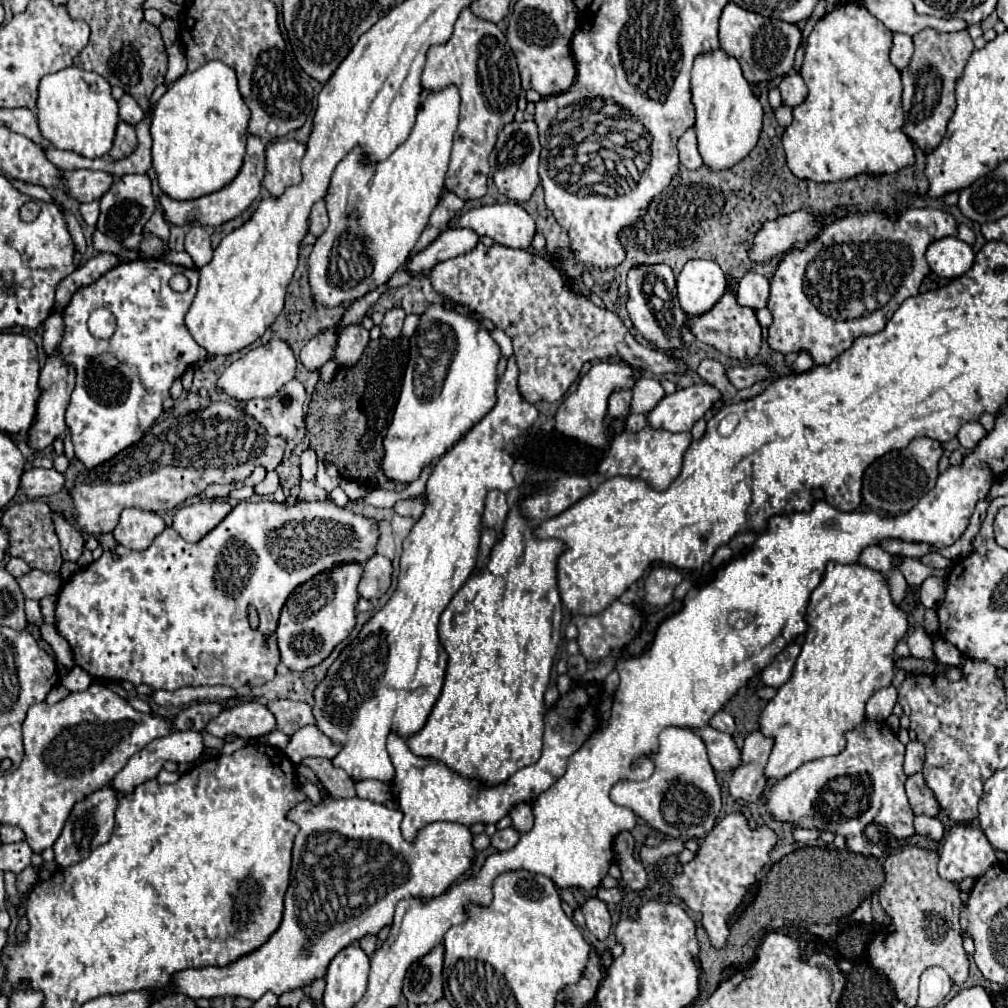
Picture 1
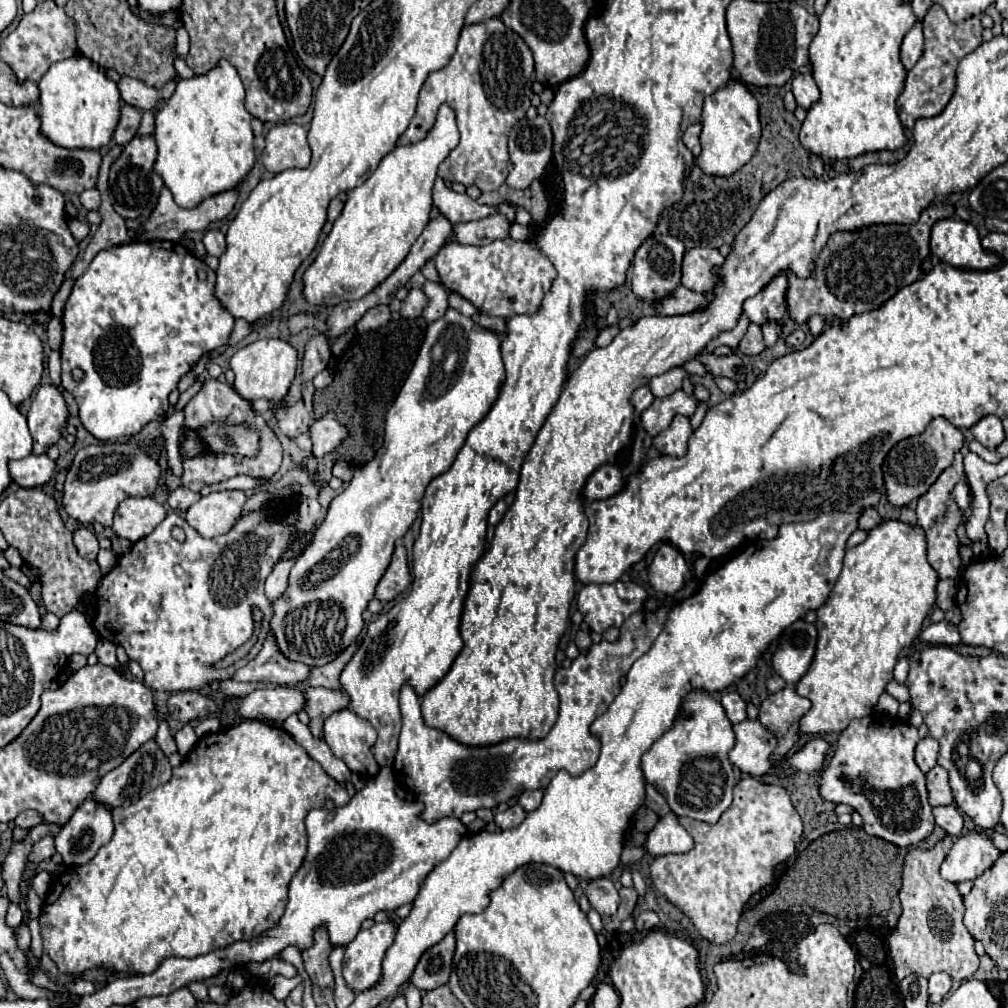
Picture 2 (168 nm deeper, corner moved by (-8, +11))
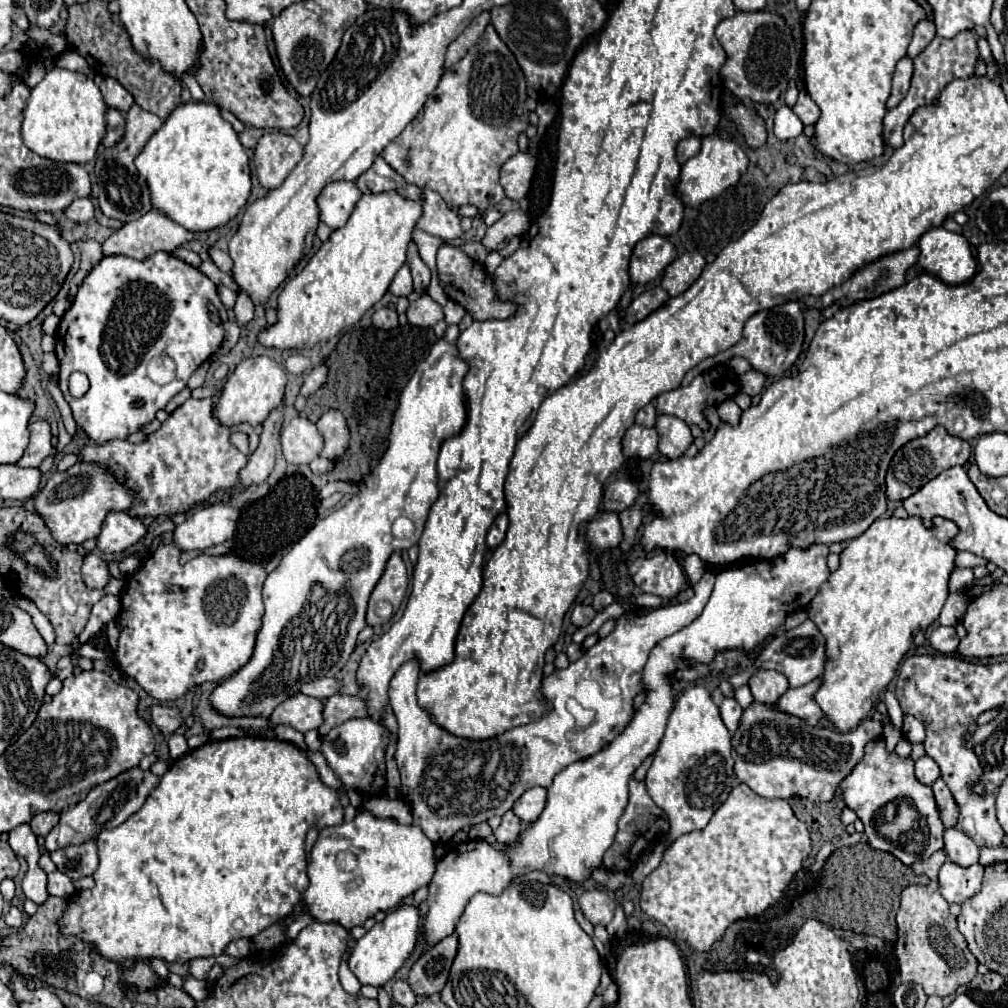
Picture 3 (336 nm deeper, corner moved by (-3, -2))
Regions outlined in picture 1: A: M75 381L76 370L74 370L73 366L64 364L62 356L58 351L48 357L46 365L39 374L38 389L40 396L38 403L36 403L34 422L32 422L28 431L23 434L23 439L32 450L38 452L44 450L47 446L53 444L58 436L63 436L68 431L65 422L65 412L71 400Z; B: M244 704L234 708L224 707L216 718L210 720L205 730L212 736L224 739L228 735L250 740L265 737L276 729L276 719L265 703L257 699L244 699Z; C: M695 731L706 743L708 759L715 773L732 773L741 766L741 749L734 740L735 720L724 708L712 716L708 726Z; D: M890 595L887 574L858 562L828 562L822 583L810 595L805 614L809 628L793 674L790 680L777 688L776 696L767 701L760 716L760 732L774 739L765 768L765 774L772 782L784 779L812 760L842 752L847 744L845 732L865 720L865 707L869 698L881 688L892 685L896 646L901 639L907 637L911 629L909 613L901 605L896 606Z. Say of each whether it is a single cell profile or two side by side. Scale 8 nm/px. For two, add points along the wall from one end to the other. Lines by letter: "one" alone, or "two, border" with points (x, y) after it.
A: one
B: one
C: two, border (709, 725), (721, 730), (733, 736)
D: one

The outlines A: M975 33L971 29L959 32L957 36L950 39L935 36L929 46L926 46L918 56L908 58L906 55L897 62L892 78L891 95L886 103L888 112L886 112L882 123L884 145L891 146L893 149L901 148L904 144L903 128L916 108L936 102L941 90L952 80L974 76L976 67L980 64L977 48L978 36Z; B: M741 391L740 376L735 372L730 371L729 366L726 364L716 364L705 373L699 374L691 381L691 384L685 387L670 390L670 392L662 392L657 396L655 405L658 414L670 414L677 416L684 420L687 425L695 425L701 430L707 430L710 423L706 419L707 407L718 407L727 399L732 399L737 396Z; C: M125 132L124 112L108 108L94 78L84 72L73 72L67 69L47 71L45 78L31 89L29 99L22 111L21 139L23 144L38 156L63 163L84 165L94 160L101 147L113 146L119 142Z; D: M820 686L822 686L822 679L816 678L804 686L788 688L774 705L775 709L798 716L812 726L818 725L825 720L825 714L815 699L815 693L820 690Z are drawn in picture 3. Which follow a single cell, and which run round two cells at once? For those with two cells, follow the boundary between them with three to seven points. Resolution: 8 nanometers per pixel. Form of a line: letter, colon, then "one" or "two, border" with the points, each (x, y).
A: two, border (912, 58), (912, 74), (909, 87), (900, 101), (888, 111)
B: one
C: two, border (107, 107), (104, 112), (105, 127), (101, 138), (101, 146)
D: one

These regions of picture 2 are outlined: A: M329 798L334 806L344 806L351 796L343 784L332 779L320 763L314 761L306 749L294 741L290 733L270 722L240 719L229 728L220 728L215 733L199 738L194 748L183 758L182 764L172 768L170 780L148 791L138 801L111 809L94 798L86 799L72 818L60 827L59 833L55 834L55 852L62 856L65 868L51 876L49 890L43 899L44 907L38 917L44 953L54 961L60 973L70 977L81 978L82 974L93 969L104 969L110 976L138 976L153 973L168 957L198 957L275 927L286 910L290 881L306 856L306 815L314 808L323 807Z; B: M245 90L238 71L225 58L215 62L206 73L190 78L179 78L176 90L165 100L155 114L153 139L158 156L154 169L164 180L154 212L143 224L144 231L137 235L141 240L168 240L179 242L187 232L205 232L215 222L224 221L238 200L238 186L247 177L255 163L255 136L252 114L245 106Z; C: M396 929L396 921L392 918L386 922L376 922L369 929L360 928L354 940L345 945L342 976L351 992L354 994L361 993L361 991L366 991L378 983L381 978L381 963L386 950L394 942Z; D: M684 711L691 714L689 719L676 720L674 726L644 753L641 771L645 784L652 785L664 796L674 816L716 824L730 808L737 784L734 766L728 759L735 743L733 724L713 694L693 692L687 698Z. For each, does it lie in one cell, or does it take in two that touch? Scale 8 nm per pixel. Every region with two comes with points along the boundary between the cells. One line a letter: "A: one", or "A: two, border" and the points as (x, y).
A: two, border (112, 809), (113, 835), (85, 863), (65, 866)
B: two, border (164, 186), (178, 204), (187, 208), (215, 192), (237, 187)
C: one
D: one

